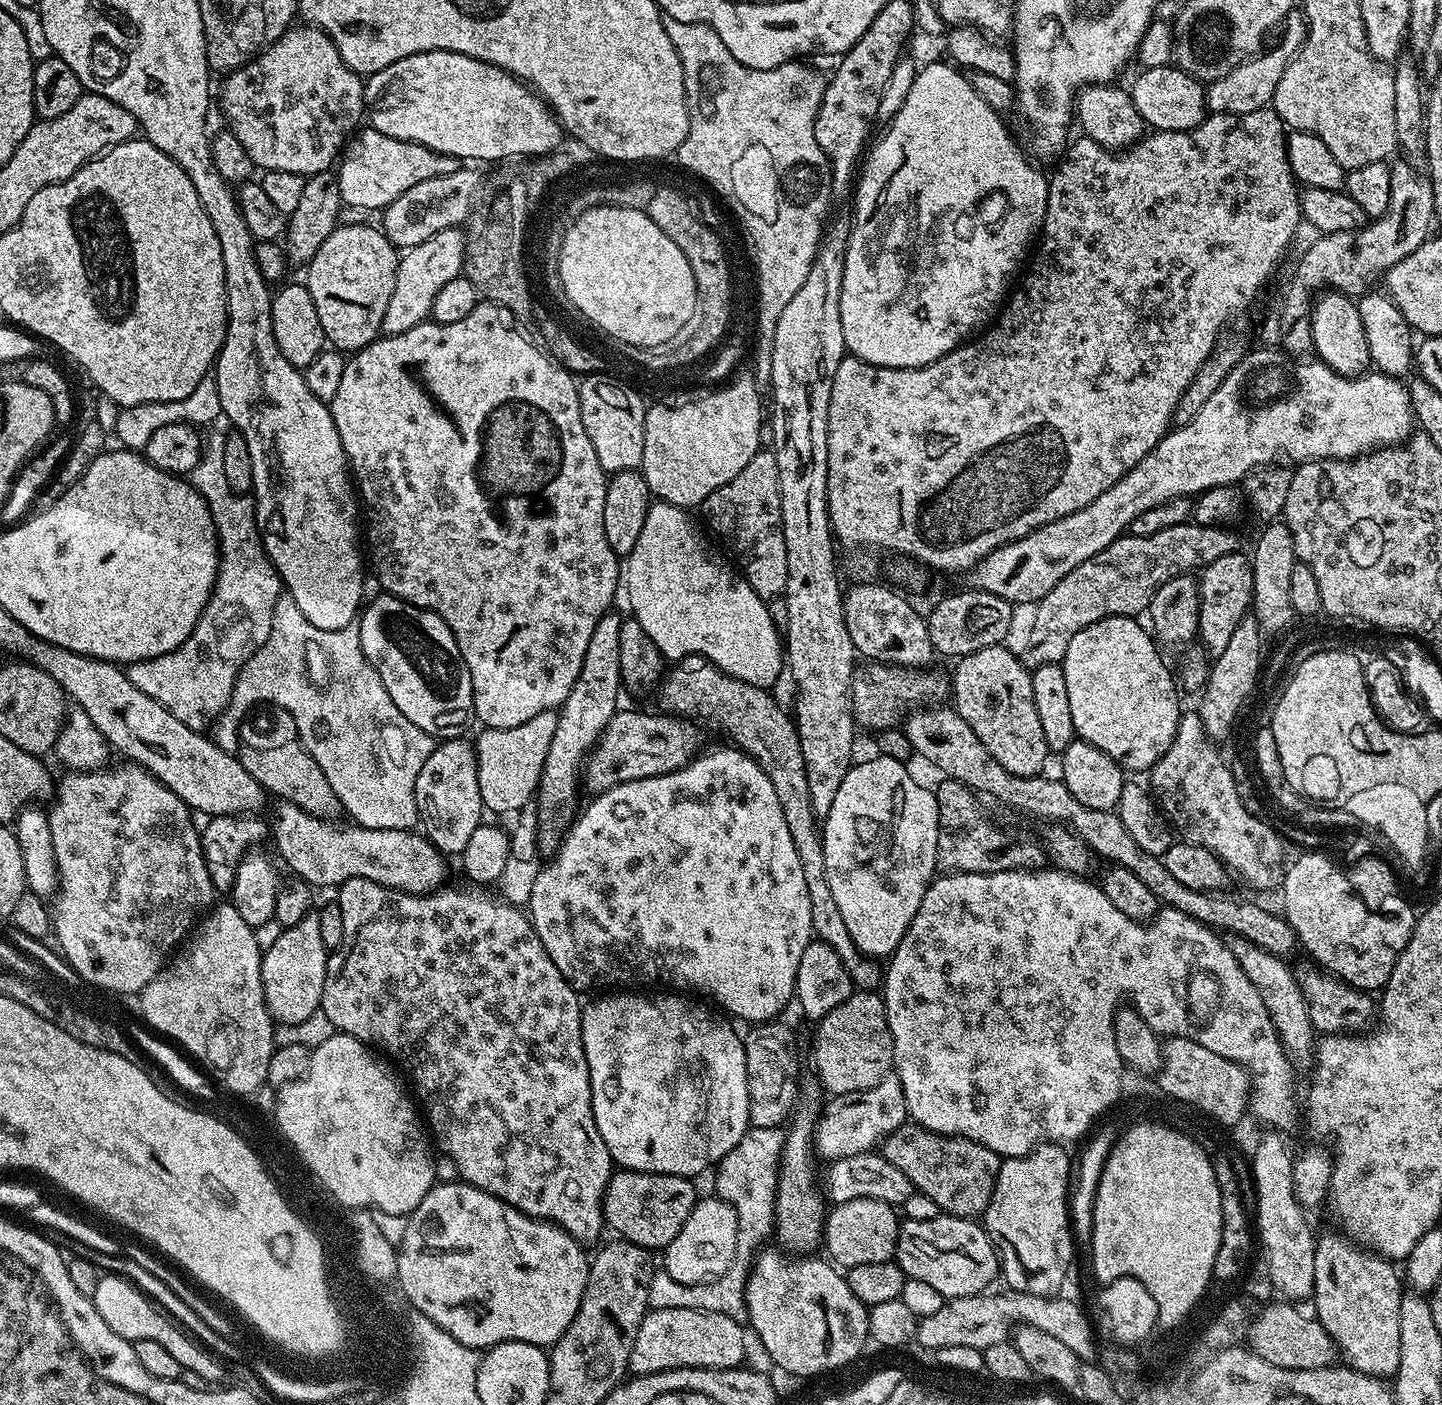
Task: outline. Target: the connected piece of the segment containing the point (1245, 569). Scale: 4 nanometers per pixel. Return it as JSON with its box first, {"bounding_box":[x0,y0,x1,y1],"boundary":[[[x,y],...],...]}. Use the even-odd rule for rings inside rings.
{"bounding_box":[1198,551,1252,658],"boundary":[[[1243,551],[1222,554],[1215,562],[1210,562],[1199,573],[1200,585],[1200,617],[1198,618],[1198,640],[1204,643],[1204,648],[1209,652],[1209,657],[1215,658],[1226,650],[1230,638],[1238,622],[1249,615],[1252,606],[1252,577],[1251,559]]]}

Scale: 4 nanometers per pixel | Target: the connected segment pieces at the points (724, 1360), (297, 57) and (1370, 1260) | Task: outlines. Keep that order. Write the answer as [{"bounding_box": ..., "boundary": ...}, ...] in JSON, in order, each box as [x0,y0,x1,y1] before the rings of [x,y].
[{"bounding_box":[628,1308,748,1376],"boundary":[[[657,1308],[644,1317],[642,1334],[636,1337],[628,1359],[629,1369],[641,1376],[673,1366],[741,1367],[748,1352],[743,1327],[745,1325],[741,1321],[717,1312],[698,1312],[694,1308]]]},{"bounding_box":[220,26,366,178],"boundary":[[[293,26],[289,28],[269,48],[264,49],[263,52],[257,52],[241,68],[236,68],[234,71],[227,73],[223,77],[224,85],[220,88],[220,108],[224,111],[225,118],[228,119],[227,127],[236,135],[238,142],[242,142],[246,154],[250,154],[253,165],[257,169],[269,172],[289,172],[307,178],[319,172],[329,171],[337,163],[338,157],[343,153],[350,137],[361,127],[366,116],[366,109],[364,106],[365,81],[360,73],[350,70],[350,66],[346,66],[342,54],[338,54],[338,46],[334,46],[334,42],[322,29],[311,26],[303,27]]]},{"bounding_box":[1314,1235,1400,1378],"boundary":[[[1343,1235],[1320,1236],[1314,1254],[1314,1315],[1338,1347],[1347,1367],[1356,1372],[1381,1378],[1395,1377],[1400,1357],[1398,1310],[1400,1280],[1393,1261],[1345,1238]]]}]

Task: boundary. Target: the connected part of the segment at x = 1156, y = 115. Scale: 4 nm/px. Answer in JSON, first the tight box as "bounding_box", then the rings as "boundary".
{"bounding_box":[1130,63,1206,132],"boundary":[[[1171,63],[1157,68],[1146,68],[1139,73],[1133,84],[1130,84],[1132,101],[1138,106],[1149,129],[1157,132],[1185,132],[1197,128],[1206,115],[1206,88],[1201,81]]]}

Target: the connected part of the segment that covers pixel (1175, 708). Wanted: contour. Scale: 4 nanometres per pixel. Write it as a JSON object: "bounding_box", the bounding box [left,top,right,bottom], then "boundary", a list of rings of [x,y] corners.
{"bounding_box":[1062,616,1182,774],"boundary":[[[1111,616],[1086,626],[1086,630],[1078,630],[1070,646],[1066,646],[1062,663],[1066,674],[1066,691],[1070,697],[1070,714],[1074,714],[1077,737],[1090,742],[1090,746],[1098,746],[1102,754],[1110,754],[1110,758],[1114,758],[1114,762],[1118,762],[1129,773],[1144,774],[1170,749],[1182,707],[1177,677],[1176,680],[1172,677],[1167,662],[1160,657],[1161,649],[1157,641],[1140,622],[1130,616]]]}

